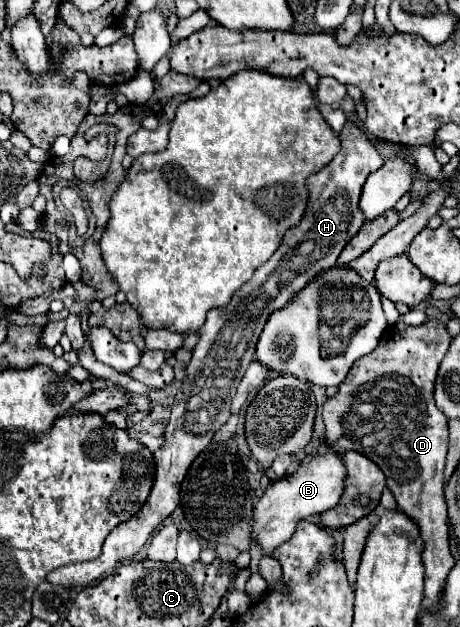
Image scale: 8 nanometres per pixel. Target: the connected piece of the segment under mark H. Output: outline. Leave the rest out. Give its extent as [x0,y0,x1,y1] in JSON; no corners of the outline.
[47,122,383,588]

